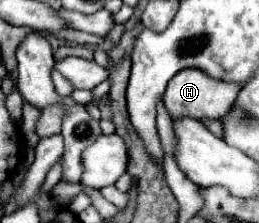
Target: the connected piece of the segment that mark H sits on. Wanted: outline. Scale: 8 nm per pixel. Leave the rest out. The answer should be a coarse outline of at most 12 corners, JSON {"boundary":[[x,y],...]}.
{"boundary":[[181,70],[163,100],[173,120],[219,120],[239,84]]}

